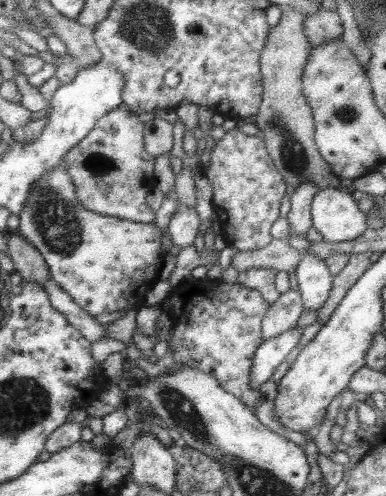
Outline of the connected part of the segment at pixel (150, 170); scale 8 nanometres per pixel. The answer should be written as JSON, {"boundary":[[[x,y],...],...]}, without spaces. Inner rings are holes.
{"boundary":[[[126,103],[105,115],[98,125],[116,125],[116,119],[122,121],[122,129],[118,129],[112,137],[112,143],[106,143],[102,149],[74,148],[68,155],[70,173],[78,185],[78,193],[83,204],[96,213],[122,217],[128,220],[155,223],[157,211],[148,205],[148,195],[156,189],[157,157],[149,152],[146,143],[145,121],[141,115],[132,110]]]}

